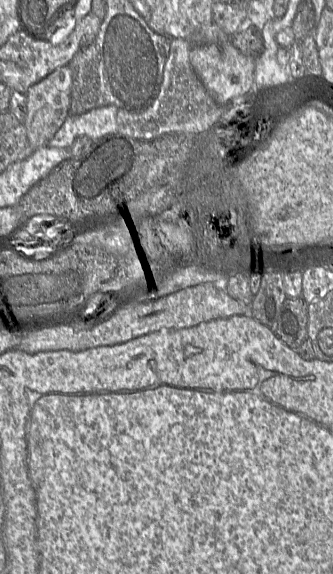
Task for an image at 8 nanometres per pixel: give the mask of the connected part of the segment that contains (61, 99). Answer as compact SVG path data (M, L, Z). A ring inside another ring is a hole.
M69 65L57 68L32 85L26 95L27 114L24 126L33 149L46 146L70 115L73 73Z

